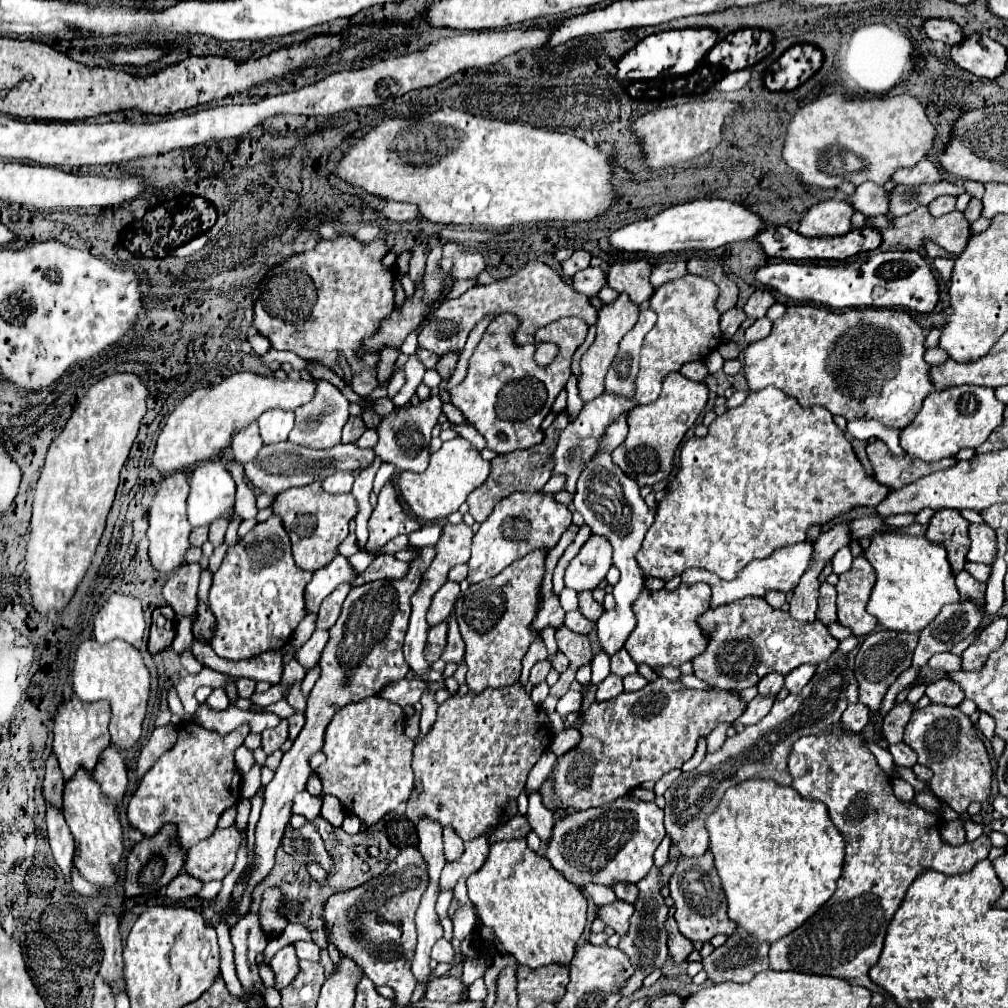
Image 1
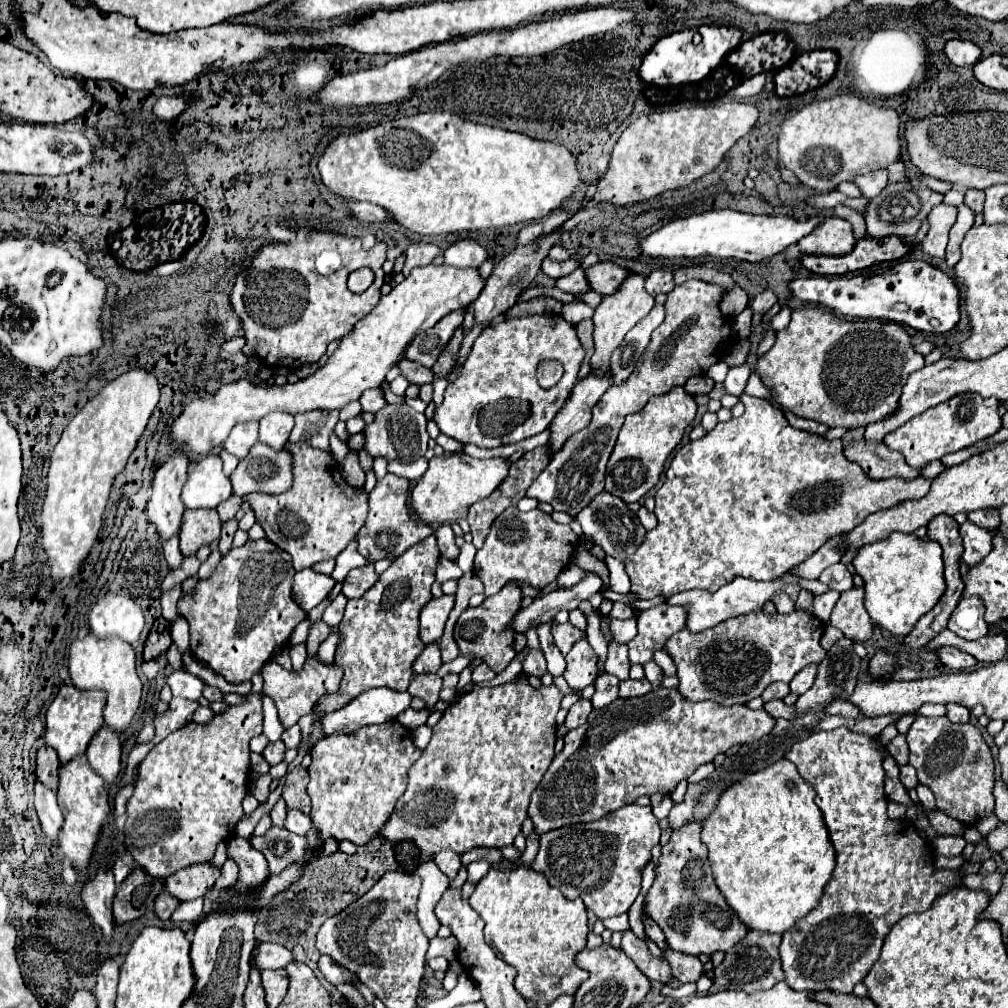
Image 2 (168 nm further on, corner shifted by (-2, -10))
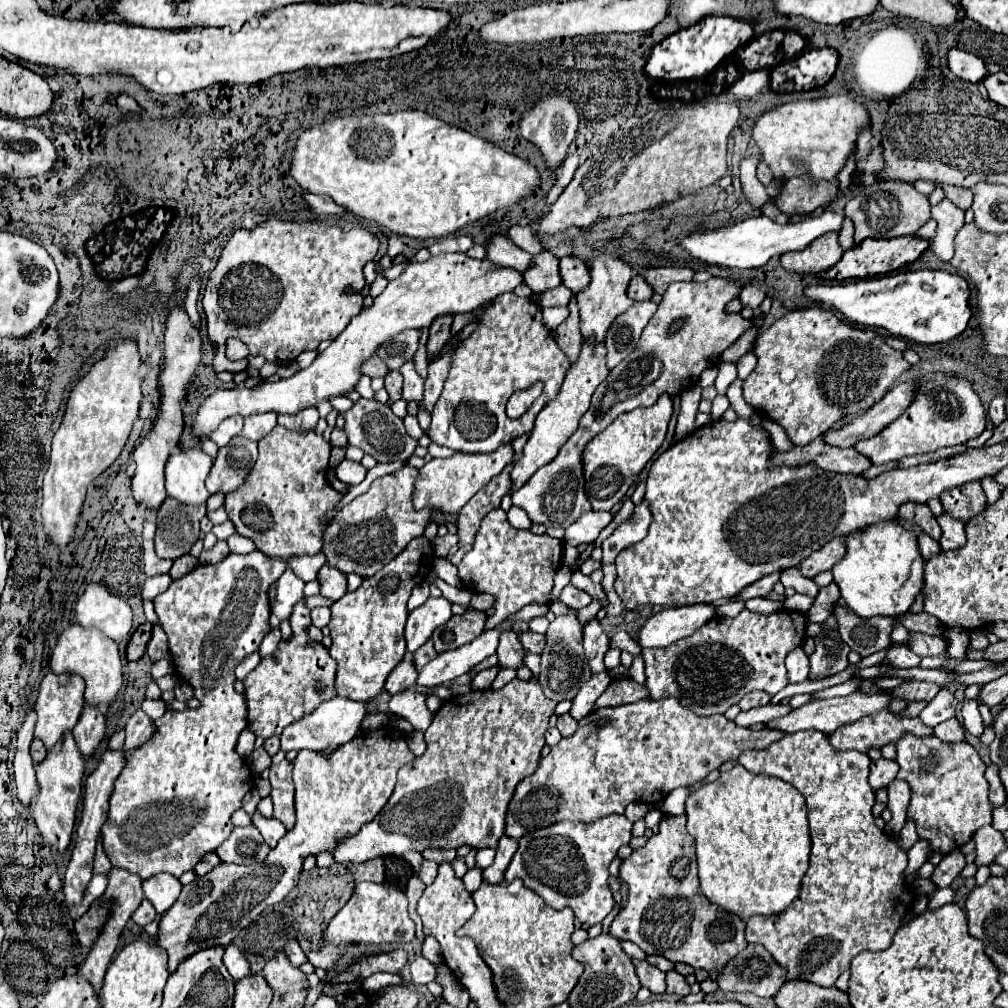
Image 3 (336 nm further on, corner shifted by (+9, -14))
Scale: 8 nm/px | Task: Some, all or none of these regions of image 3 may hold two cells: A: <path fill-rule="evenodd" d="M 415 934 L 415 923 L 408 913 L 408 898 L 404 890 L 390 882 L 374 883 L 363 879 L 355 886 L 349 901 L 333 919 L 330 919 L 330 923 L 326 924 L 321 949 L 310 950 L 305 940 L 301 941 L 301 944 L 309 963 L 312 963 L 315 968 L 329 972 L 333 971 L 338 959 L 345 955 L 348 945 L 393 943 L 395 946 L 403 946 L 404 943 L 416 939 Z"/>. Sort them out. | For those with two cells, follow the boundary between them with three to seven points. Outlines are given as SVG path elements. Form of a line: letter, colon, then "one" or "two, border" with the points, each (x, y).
A: one

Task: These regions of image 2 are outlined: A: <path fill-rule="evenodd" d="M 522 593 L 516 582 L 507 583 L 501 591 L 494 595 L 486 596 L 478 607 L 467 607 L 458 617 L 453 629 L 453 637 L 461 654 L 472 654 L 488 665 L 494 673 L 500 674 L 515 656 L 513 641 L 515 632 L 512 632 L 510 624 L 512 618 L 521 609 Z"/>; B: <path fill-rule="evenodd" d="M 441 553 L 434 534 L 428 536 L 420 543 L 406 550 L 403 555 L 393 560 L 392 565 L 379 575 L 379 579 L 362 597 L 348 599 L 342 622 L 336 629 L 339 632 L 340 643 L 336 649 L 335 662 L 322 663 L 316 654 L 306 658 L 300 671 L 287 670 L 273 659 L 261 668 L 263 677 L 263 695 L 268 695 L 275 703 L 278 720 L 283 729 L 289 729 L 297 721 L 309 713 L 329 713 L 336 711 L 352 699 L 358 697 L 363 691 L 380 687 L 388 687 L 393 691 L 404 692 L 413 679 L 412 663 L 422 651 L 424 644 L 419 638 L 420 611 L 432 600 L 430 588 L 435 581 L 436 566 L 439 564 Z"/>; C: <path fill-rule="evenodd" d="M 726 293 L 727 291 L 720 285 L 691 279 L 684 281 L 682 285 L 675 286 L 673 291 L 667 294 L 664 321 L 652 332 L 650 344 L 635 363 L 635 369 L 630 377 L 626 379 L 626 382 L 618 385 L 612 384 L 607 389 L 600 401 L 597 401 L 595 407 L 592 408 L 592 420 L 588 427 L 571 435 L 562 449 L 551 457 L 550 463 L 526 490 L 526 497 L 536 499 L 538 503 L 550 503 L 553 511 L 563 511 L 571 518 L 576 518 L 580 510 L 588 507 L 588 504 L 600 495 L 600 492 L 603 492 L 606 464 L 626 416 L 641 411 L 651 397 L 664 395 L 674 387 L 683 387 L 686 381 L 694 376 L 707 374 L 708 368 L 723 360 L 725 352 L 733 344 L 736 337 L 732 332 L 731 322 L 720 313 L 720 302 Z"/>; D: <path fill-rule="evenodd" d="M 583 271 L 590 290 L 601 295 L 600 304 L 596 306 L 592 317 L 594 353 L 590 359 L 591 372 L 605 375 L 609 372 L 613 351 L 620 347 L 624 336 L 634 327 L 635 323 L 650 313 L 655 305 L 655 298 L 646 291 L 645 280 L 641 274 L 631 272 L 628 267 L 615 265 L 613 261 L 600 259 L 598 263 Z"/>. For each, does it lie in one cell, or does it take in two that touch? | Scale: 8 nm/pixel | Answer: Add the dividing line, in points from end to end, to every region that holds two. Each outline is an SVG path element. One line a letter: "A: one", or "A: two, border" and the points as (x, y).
A: one
B: two, border (335, 662), (342, 671), (338, 690), (335, 693), (322, 696), (314, 705), (313, 711)
C: one
D: two, border (630, 271), (615, 291), (601, 296)

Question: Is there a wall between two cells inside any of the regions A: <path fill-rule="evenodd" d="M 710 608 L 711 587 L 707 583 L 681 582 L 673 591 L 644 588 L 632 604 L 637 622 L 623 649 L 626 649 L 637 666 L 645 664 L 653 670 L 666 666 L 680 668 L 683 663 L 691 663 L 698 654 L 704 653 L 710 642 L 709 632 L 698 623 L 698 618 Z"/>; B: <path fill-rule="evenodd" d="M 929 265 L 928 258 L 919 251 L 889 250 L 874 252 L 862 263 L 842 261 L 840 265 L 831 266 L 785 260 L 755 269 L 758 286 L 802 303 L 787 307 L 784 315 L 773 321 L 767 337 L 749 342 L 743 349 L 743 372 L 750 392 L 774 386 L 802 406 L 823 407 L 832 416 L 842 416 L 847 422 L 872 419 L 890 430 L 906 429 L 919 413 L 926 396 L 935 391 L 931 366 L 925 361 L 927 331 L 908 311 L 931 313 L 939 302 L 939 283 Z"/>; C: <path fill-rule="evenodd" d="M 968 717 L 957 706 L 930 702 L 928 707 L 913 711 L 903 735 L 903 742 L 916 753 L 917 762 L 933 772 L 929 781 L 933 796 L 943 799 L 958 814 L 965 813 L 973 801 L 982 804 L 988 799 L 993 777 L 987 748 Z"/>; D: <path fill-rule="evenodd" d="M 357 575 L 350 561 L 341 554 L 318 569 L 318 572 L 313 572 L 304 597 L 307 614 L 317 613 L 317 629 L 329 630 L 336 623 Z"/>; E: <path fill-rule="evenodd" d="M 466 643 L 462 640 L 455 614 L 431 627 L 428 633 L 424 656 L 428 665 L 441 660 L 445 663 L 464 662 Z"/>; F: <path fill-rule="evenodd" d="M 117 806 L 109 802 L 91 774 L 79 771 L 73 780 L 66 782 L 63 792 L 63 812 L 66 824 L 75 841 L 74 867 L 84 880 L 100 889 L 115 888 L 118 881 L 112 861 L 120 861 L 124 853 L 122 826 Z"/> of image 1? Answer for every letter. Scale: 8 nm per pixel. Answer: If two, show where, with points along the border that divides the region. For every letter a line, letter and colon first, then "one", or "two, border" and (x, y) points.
A: one
B: two, border (802, 303), (812, 303), (833, 309), (904, 307), (907, 310)
C: one
D: two, border (350, 586), (346, 583), (340, 584), (319, 605), (317, 614)
E: two, border (448, 619), (446, 643), (440, 655), (441, 659)
F: one

